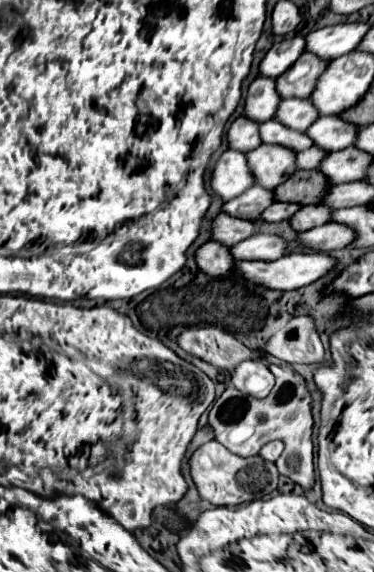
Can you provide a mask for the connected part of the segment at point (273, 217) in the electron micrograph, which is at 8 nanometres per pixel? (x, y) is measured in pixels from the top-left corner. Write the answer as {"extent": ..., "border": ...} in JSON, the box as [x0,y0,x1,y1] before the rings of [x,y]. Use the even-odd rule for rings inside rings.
{"extent":[260,201,302,221],"border":[[[278,201],[274,205],[270,205],[262,215],[260,215],[260,221],[284,221],[284,219],[290,219],[302,205],[296,205],[296,203],[284,203],[284,201]]]}

